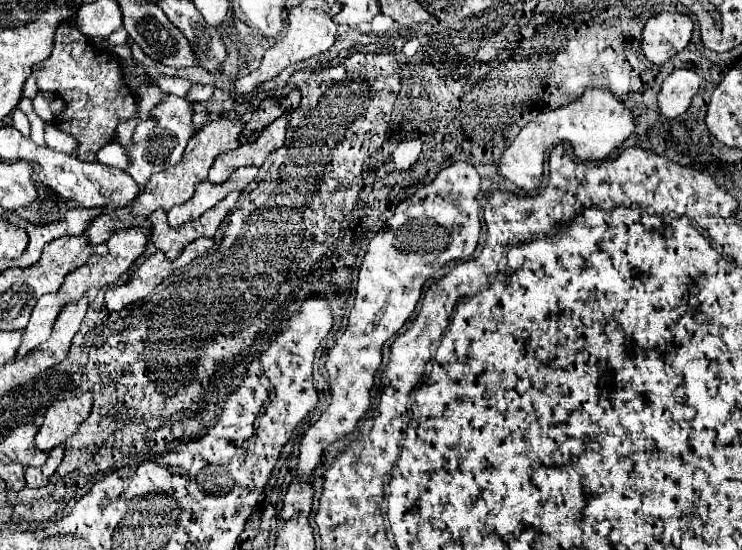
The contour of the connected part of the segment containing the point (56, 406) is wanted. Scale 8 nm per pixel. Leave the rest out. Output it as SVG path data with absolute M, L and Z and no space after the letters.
M83 393L79 397L53 403L45 413L45 421L39 427L39 433L35 435L35 445L47 453L53 447L65 443L71 435L77 433L79 425L89 417L91 407L93 407L91 393Z

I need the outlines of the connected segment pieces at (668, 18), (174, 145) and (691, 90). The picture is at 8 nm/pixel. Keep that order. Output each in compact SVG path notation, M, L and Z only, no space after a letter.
M685 13L653 15L643 29L641 49L651 63L665 63L687 47L691 31L693 21Z
M166 96L153 111L151 111L151 121L143 121L137 125L133 133L133 145L127 147L127 153L131 157L131 165L127 173L139 183L145 185L149 177L157 171L163 171L167 167L173 167L179 163L181 153L187 145L187 141L195 133L193 125L193 105L184 98L177 96Z
M677 69L673 71L665 81L659 91L659 113L667 119L675 119L683 115L689 105L693 95L699 91L701 77L691 71L691 69Z

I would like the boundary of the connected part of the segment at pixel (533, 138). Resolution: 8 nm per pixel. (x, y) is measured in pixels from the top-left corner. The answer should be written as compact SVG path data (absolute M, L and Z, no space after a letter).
M585 89L585 93L567 107L539 113L531 123L527 123L509 149L503 153L499 171L503 177L513 181L523 191L535 191L541 185L544 154L557 143L573 143L575 155L583 161L603 161L615 149L619 149L629 135L635 131L635 117L625 109L611 91L607 89Z

